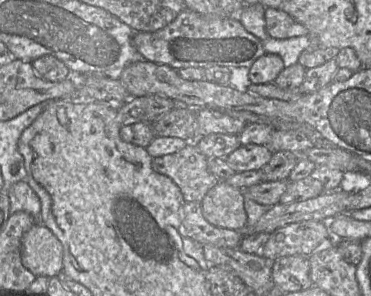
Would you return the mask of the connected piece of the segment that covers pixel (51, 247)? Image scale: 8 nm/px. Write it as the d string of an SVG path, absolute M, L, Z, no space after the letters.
M35 223L21 240L21 260L36 277L55 277L63 270L63 246L53 232Z

